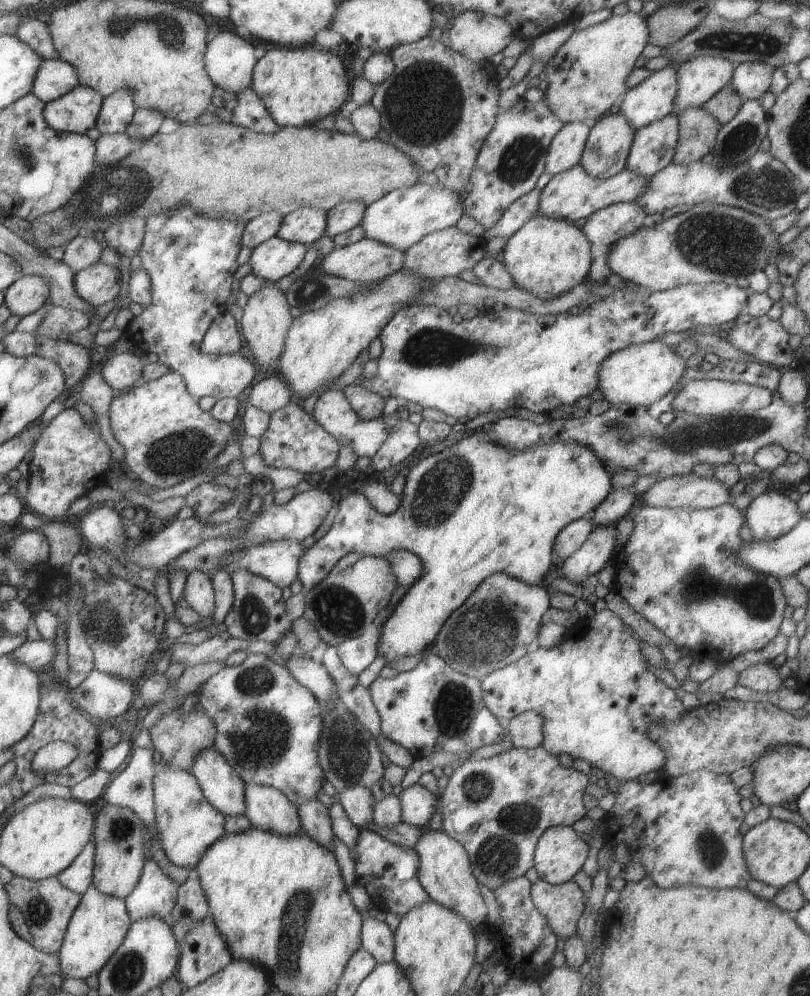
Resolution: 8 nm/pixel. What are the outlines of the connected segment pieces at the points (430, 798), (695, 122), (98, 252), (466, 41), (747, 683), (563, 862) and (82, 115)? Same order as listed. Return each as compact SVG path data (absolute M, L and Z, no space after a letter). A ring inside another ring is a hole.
M418 783L403 788L400 794L402 804L402 818L404 823L423 829L431 821L430 818L441 809L439 796L432 794L427 788L422 788Z
M690 106L679 114L680 138L673 158L674 164L692 164L705 160L715 147L721 124L702 107Z
M93 235L76 236L63 247L65 251L63 261L77 272L92 264L98 264L104 249Z
M466 10L452 16L450 48L470 60L490 59L514 39L514 30L500 16Z
M762 662L752 664L739 672L736 684L757 693L766 693L780 689L782 682L784 679L780 676L780 668L776 668L771 662Z
M551 826L538 839L534 868L544 882L560 886L582 869L589 850L572 826Z
M79 83L68 94L45 104L43 117L58 132L84 134L96 126L102 103L100 92Z

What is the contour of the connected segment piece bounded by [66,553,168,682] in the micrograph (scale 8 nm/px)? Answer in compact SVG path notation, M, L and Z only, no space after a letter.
M76 554L68 568L67 588L80 584L84 588L84 606L80 610L82 630L94 653L96 669L118 676L122 680L136 680L144 674L144 667L158 648L164 632L167 614L154 594L133 585L114 574L104 578L90 565L88 554Z

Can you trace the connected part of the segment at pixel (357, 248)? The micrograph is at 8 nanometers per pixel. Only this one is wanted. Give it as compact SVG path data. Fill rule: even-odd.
M363 237L348 246L335 248L328 256L324 256L320 272L326 276L335 276L356 282L376 283L402 269L404 256L406 254L402 250L396 250L392 246L386 246L386 244L380 244L380 242Z

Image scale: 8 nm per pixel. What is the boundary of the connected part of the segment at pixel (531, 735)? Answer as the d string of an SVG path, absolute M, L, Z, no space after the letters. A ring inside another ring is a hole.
M524 711L505 722L507 732L516 748L535 749L542 744L544 718L532 711Z

